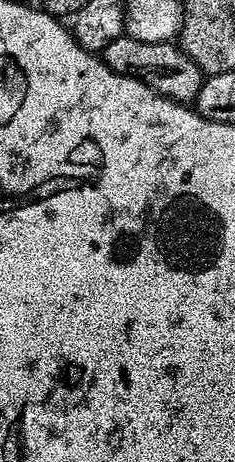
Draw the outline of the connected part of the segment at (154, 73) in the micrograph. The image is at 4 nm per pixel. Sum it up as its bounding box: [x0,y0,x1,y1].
[103,34,202,104]

